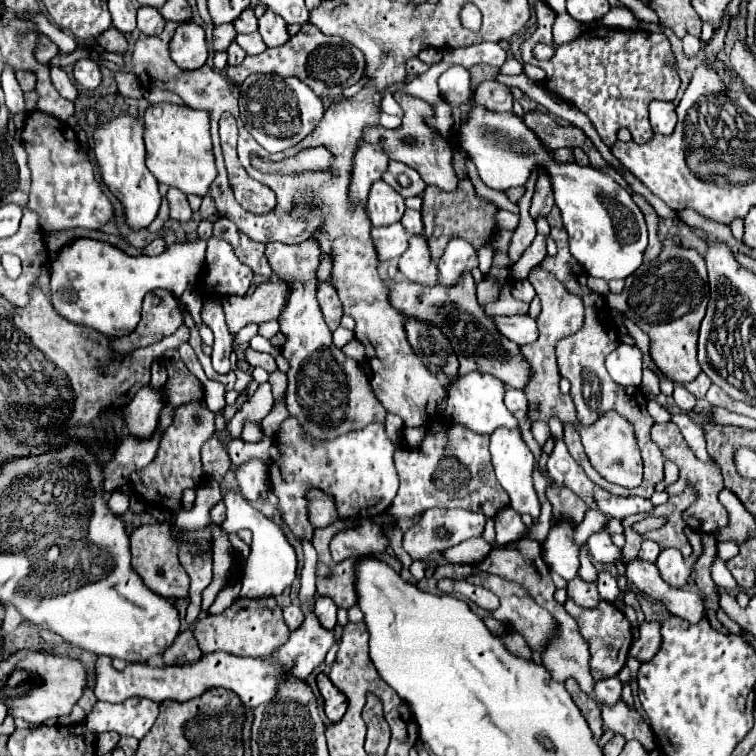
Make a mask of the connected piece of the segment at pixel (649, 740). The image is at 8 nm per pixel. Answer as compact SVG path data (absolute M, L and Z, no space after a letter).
M622 698L612 706L602 704L600 708L602 708L602 720L612 732L622 734L626 740L636 738L648 750L656 748L654 734L650 732L648 722L642 718L642 714L638 710L630 708Z

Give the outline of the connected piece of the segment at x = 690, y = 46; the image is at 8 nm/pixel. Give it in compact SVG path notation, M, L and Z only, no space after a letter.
M686 36L686 38L682 40L682 44L684 44L684 54L686 54L688 58L694 58L694 56L700 52L700 40L694 38L694 36Z

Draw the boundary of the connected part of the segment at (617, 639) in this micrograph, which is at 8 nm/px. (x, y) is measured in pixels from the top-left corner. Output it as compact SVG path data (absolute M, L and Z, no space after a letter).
M566 600L564 608L578 622L580 634L590 636L588 638L590 672L620 672L626 662L626 656L630 652L630 646L632 646L632 632L630 632L630 622L626 620L626 616L606 600L602 600L602 604L598 604L598 608L594 608L594 610L578 608L572 600Z

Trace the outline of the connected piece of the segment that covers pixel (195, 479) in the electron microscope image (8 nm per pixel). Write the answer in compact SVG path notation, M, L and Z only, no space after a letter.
M190 402L190 404L179 407L175 411L172 426L168 428L168 432L164 432L164 436L160 440L160 448L158 448L152 464L148 464L146 468L132 474L130 482L132 482L134 490L148 504L152 502L156 506L176 510L182 490L198 488L204 480L200 452L203 444L212 438L215 431L215 416L204 404Z

